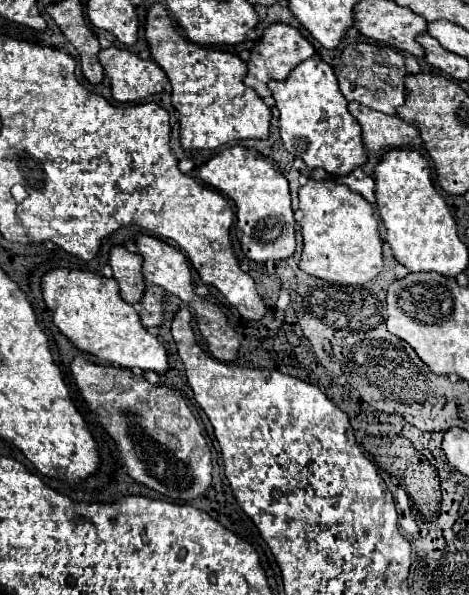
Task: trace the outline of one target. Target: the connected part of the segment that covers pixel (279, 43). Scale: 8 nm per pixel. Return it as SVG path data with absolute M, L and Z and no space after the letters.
M273 23L265 29L265 35L251 51L251 59L247 61L249 71L245 75L245 87L253 89L259 97L267 97L269 95L267 83L271 79L285 79L301 61L309 59L313 53L315 53L313 45L295 27L285 23Z

